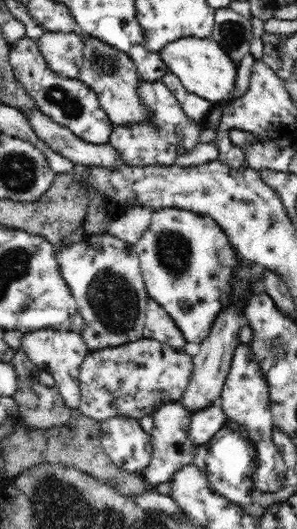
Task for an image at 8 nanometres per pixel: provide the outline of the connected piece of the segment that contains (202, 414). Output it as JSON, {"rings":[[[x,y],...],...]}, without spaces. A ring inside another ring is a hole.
{"rings":[[[214,403],[195,411],[189,427],[191,443],[196,448],[208,443],[208,440],[218,430],[221,430],[225,423],[226,416],[224,416],[224,410],[220,407],[220,403]]]}

